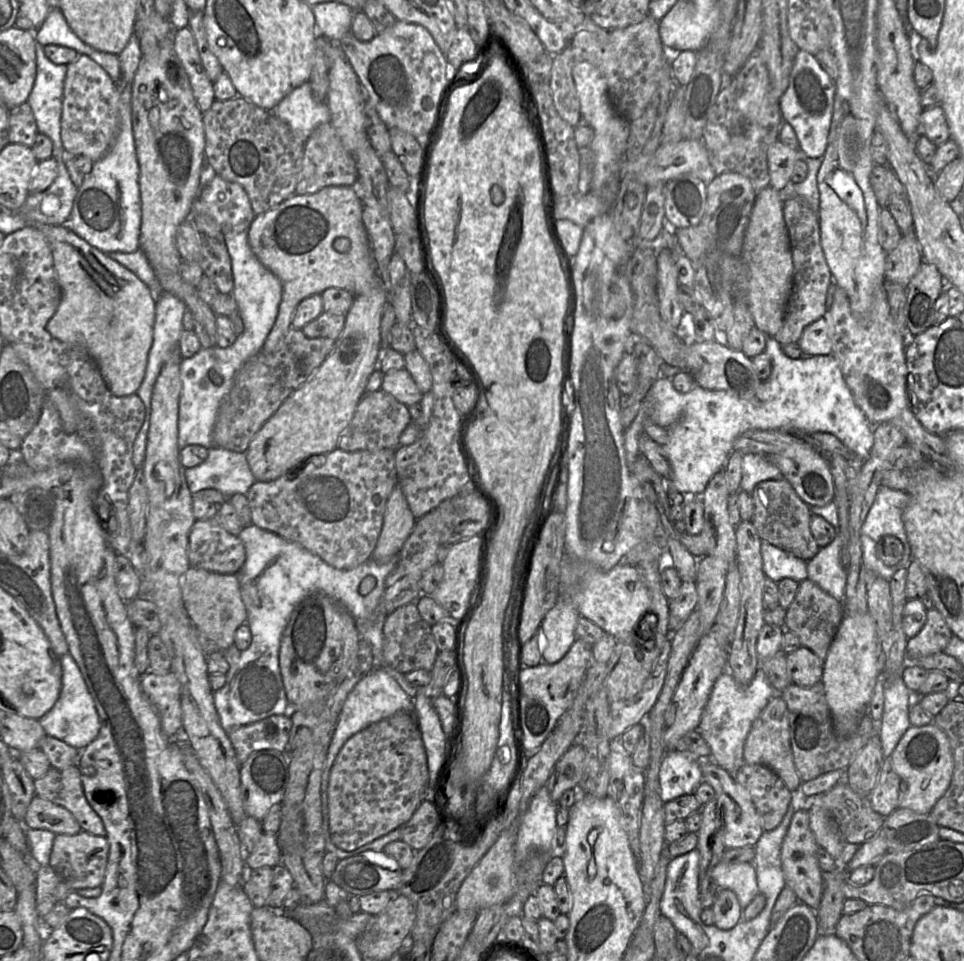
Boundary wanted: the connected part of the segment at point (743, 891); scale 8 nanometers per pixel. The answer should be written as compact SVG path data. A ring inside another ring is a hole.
M720 861L713 868L710 878L720 889L733 891L742 909L759 893L753 863L730 864Z

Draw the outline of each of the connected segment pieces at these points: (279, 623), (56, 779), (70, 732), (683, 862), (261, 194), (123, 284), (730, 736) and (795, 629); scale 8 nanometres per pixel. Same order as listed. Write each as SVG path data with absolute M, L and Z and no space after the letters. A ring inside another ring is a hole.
M253 524L245 526L238 538L245 547L246 559L237 577L252 642L230 663L224 686L213 692L220 724L227 733L274 714L291 716L296 711L289 704L282 681L279 666L280 644L295 606L312 592L322 592L348 610L361 638L371 646L376 665L384 668L409 697L415 697L417 689L407 681L403 673L389 666L383 656L382 628L387 616L379 612L379 606L385 590L385 580L395 568L398 555L385 563L369 558L352 569L337 569L300 544ZM367 577L373 577L376 585L363 595L359 589Z
M77 764L65 768L51 767L44 776L34 780L34 789L37 796L70 811L82 830L97 836L106 836L101 818L84 795Z
M66 653L60 660L62 667L60 695L54 706L38 721L46 735L60 739L81 751L98 736L101 722L93 698L72 655Z
M694 849L688 853L670 859L668 863L664 888L665 897L662 897L660 901L660 913L661 915L667 917L670 921L671 918L665 913L665 908L669 905L675 905L676 902L674 901L674 898L681 899L683 904L690 904L692 900L699 899L699 858L699 851Z
M240 95L226 101L215 100L203 113L203 127L206 162L216 175L244 188L255 215L265 213L295 194L306 141L300 140L272 111L262 109Z
M31 224L46 237L61 289L59 306L47 323L55 339L83 346L115 396L137 392L153 342L157 297L132 271L92 247L67 225Z
M760 668L746 686L739 685L729 671L725 671L716 679L696 731L709 745L713 761L718 766L730 774L735 774L745 763L743 750L751 726L776 694L776 690Z
M810 579L799 583L796 596L785 612L785 629L800 639L824 663L837 630L846 614L844 601L838 601Z

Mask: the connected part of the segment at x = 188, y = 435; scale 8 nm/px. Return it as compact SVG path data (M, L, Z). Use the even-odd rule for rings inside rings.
M247 231L225 232L224 238L231 259L232 293L243 321L244 330L229 347L220 348L217 345L209 348L201 347L192 357L182 358L177 437L179 448L187 445L200 445L210 449L213 446L212 431L218 408L223 398L229 393L235 375L242 365L261 351L274 325L282 299L280 280L254 255L248 243Z

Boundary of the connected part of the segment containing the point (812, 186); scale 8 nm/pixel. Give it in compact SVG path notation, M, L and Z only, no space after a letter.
M804 157L807 164L807 176L799 183L789 182L782 190L779 190L782 194L782 200L791 197L801 197L803 198L811 209L818 214L820 195L817 185L817 173L822 163L822 157L812 158Z

